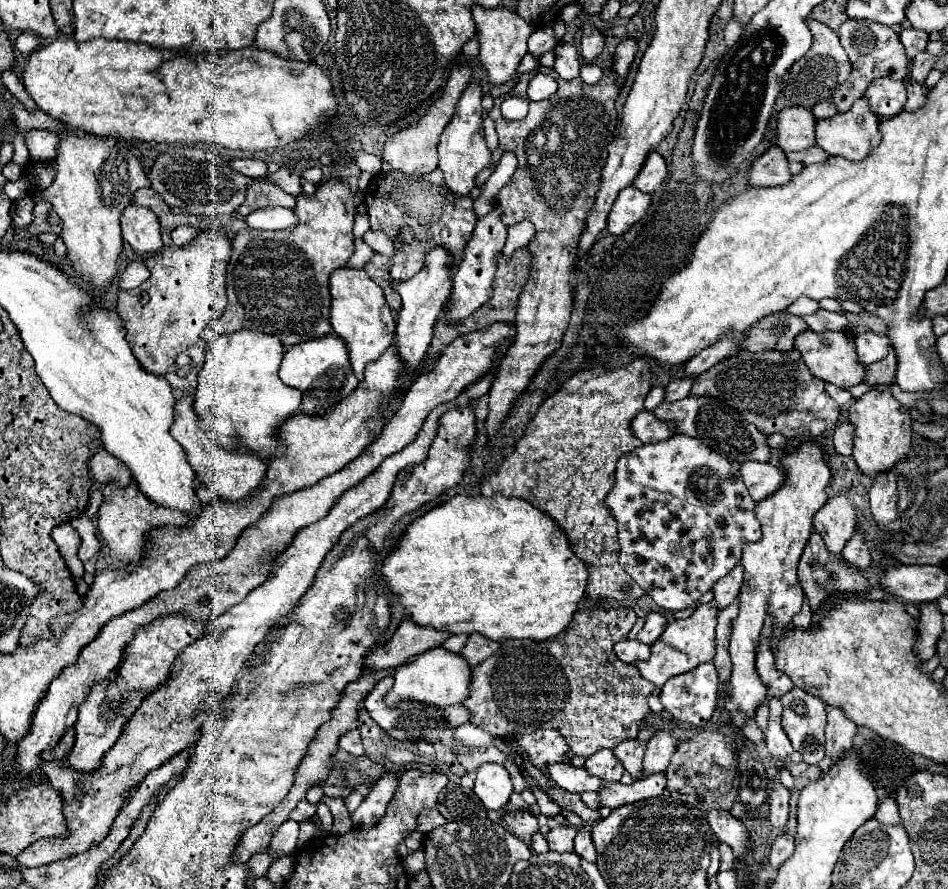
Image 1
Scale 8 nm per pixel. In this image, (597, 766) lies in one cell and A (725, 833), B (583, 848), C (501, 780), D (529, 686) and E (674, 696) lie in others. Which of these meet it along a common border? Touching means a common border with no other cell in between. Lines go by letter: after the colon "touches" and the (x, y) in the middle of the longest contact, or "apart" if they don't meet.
A: apart
B: apart
C: apart
D: touches (598, 749)
E: apart

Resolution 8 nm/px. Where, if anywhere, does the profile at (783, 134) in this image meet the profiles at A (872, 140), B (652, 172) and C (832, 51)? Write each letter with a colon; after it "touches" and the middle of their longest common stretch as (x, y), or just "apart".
A: touches (815, 132)
B: apart
C: touches (801, 106)

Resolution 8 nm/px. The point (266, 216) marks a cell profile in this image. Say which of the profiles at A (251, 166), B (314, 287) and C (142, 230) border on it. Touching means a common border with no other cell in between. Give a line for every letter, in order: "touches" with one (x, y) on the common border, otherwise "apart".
A: apart
B: touches (277, 229)
C: apart

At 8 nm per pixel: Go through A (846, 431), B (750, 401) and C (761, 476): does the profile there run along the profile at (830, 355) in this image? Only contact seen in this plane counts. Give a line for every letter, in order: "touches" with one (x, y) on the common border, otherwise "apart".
A: apart
B: touches (808, 367)
C: apart

